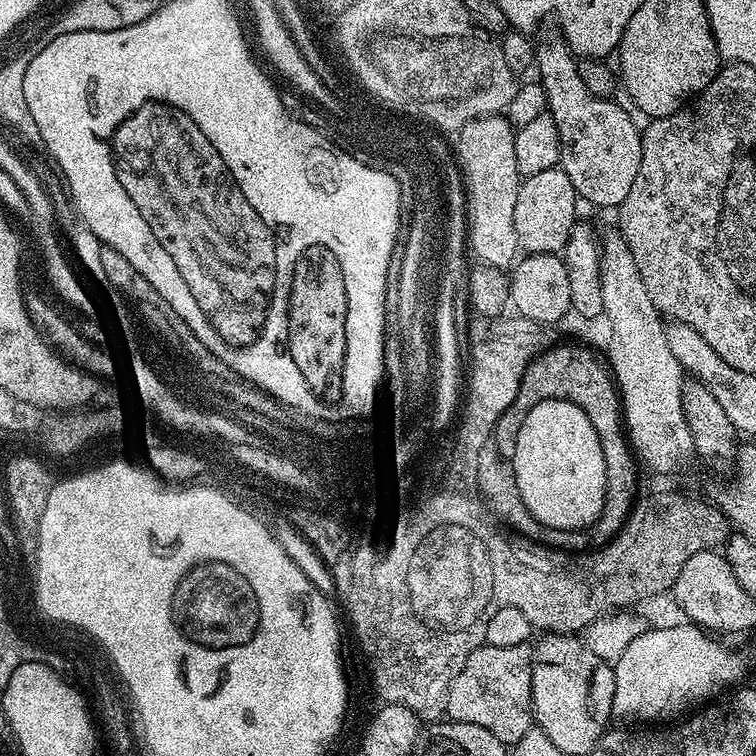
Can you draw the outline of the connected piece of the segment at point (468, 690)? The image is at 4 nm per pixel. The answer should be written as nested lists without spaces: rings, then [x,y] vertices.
[[[527,643],[516,646],[492,646],[481,644],[470,658],[458,670],[458,678],[448,687],[448,696],[444,699],[446,716],[457,724],[473,724],[482,726],[482,730],[490,730],[498,742],[506,746],[516,744],[527,732],[533,731],[532,715],[532,658],[534,652]]]

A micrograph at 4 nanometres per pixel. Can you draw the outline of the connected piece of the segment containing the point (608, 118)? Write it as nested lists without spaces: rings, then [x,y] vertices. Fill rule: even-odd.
[[[563,39],[544,40],[536,44],[535,75],[546,90],[546,109],[558,126],[560,143],[559,168],[574,186],[581,201],[589,200],[600,208],[619,209],[630,194],[638,166],[642,162],[642,132],[632,121],[633,113],[616,104],[615,99],[598,98],[586,90],[582,78],[578,78],[577,57]],[[632,115],[632,116],[631,116]]]

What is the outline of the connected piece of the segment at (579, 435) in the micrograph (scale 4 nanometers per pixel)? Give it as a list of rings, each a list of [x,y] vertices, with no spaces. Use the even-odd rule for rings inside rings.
[[[552,400],[540,402],[538,406],[534,406],[526,414],[525,421],[522,423],[522,428],[518,433],[517,450],[510,463],[518,482],[518,491],[522,494],[522,502],[526,502],[526,510],[530,510],[530,514],[534,514],[534,518],[539,524],[544,524],[548,528],[557,528],[558,530],[574,530],[575,528],[590,526],[590,522],[594,522],[602,514],[604,495],[606,494],[606,462],[602,462],[602,442],[598,442],[596,425],[592,424],[590,418],[578,406],[572,405],[570,401]]]

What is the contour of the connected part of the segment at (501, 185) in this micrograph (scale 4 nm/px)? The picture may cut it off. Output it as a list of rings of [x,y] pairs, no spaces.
[[[481,115],[458,130],[454,156],[462,169],[466,189],[467,243],[471,255],[482,264],[508,270],[518,256],[514,234],[514,202],[518,202],[521,175],[514,158],[516,129],[507,115]]]

